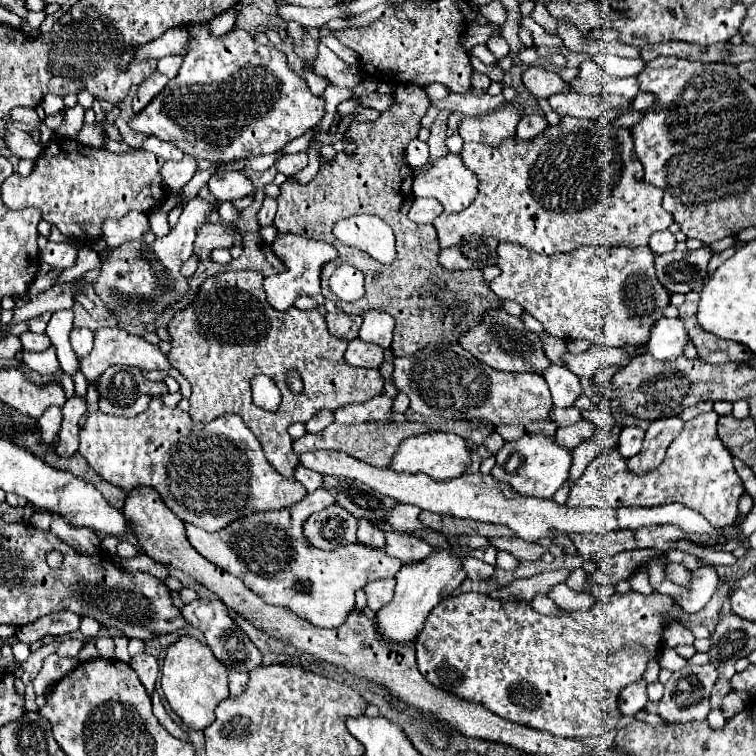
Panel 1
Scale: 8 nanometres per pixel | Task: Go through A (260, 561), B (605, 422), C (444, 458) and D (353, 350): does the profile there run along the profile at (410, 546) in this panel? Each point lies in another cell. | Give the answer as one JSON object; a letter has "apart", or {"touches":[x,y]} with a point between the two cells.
{"A":{"touches":[392,556]},"B":"apart","C":"apart","D":"apart"}

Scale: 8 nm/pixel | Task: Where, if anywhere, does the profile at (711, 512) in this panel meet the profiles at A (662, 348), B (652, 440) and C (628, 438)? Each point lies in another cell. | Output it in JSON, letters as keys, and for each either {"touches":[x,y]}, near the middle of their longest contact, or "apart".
{"A":"apart","B":{"touches":[663,456]},"C":{"touches":[620,454]}}

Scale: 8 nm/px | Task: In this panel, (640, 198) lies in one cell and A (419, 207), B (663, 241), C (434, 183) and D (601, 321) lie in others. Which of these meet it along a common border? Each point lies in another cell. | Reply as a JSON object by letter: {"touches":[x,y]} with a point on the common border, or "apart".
{"A":{"touches":[437,216]},"B":{"touches":[655,232]},"C":{"touches":[477,186]},"D":{"touches":[571,250]}}

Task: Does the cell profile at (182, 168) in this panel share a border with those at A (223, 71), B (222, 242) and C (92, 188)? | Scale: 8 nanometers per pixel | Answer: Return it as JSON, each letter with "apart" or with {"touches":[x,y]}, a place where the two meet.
{"A":{"touches":[191,156]},"B":"apart","C":{"touches":[162,177]}}

